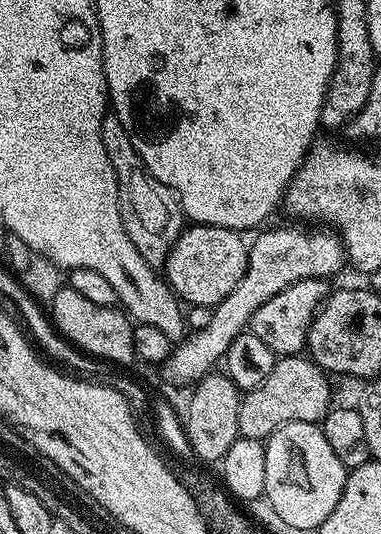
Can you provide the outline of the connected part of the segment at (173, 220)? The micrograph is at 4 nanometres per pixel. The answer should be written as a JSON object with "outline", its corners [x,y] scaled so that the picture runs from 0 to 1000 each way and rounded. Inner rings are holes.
{"outline":[[[297,212],[270,217],[265,264],[276,272],[276,287],[286,287],[286,301],[307,331],[312,390],[328,436],[339,436],[339,451],[360,459],[360,474],[381,481],[386,494],[409,504],[425,502],[449,463],[486,431],[480,390],[470,386],[467,371],[441,360],[436,346],[386,322],[328,234]]]}

